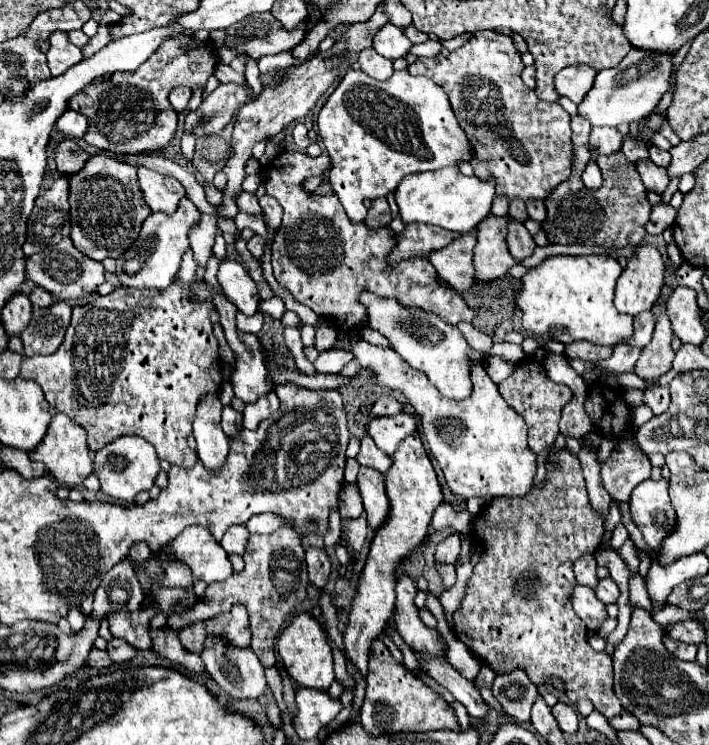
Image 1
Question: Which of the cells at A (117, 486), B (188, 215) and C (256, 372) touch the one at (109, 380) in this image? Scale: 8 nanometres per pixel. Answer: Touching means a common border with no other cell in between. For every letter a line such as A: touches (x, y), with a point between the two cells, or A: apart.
A: touches (136, 435)
B: touches (147, 292)
C: touches (200, 300)

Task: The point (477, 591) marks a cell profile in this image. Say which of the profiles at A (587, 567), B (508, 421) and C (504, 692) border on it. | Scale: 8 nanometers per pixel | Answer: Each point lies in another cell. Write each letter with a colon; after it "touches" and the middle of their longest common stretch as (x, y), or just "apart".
A: touches (575, 561)
B: touches (512, 497)
C: touches (524, 671)

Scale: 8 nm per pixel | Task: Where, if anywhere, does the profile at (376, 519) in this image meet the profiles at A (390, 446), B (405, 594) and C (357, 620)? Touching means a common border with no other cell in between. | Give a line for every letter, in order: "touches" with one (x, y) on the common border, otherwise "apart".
A: apart
B: apart
C: touches (388, 501)

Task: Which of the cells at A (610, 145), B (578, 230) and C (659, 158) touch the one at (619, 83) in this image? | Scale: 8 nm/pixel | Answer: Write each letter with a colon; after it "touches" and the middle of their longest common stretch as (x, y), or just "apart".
A: touches (604, 126)
B: touches (586, 119)
C: apart

